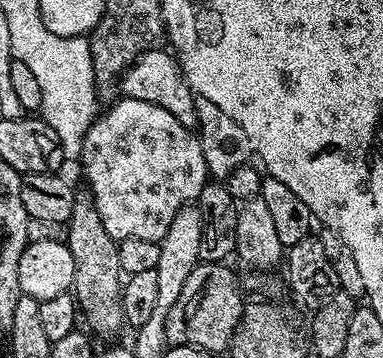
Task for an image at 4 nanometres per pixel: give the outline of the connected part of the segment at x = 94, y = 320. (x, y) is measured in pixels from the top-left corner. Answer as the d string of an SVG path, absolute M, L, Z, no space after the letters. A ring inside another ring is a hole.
M77 195L74 210L70 214L67 225L67 246L74 258L74 299L78 305L79 315L100 336L108 336L119 328L125 327L120 294L122 291L122 273L118 262L118 243L110 234L106 234L106 226L102 226L102 218L98 218L96 204L91 195Z

